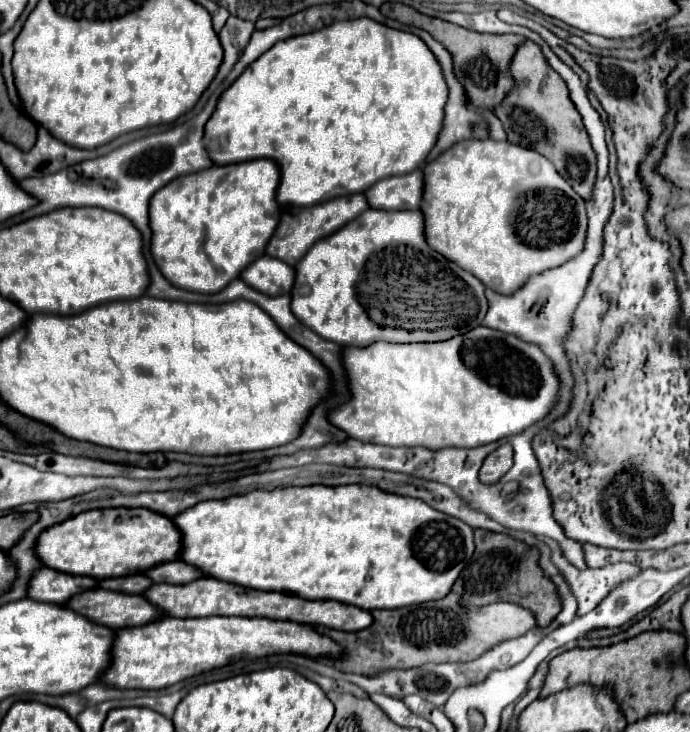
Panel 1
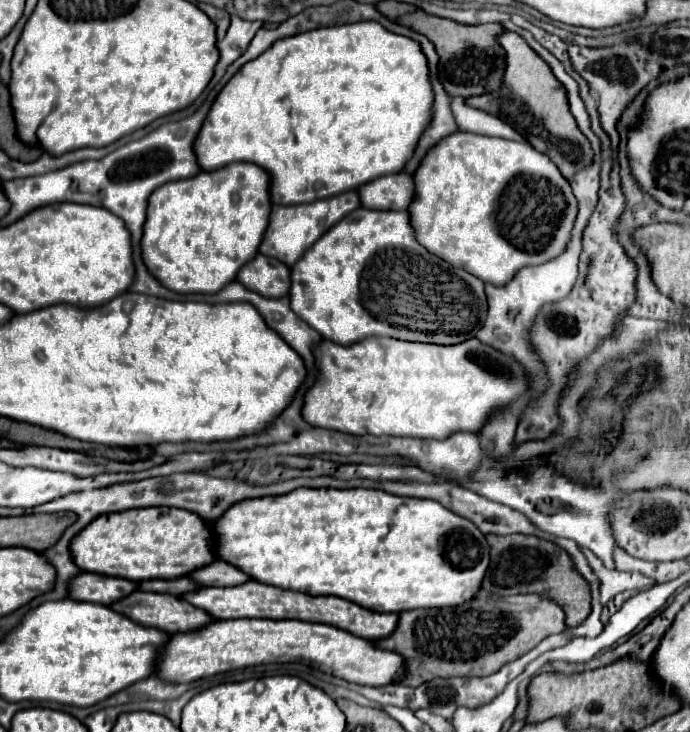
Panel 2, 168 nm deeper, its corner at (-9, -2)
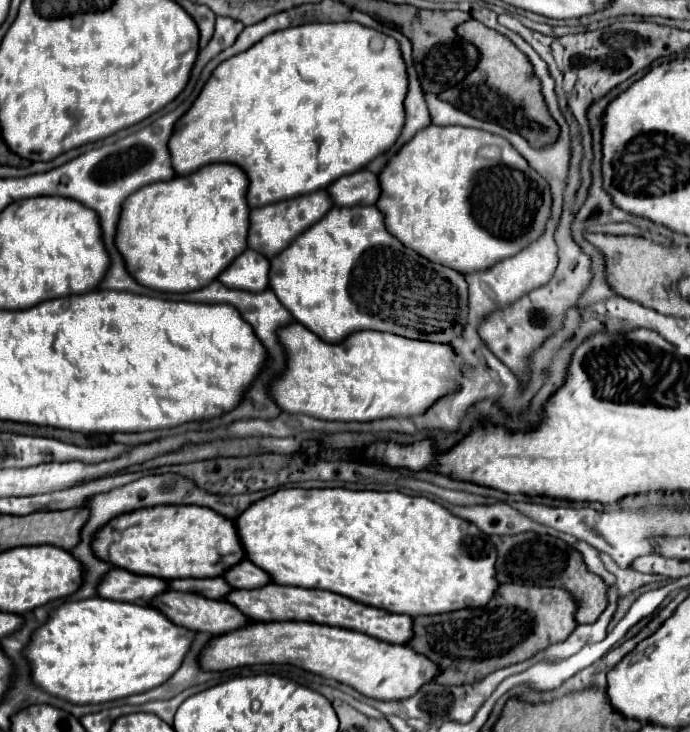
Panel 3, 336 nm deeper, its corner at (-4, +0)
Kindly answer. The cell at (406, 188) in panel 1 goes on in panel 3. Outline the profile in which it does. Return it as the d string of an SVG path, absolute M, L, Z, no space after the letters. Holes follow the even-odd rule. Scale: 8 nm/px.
M367 170L341 176L331 188L327 188L333 206L371 206L377 202L379 192L377 176Z

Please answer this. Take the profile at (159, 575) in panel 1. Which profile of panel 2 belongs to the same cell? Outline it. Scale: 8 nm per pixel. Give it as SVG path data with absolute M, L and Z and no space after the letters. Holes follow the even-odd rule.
M214 560L212 564L202 566L188 574L188 578L198 586L238 586L240 582L248 580L244 572L240 572L238 568L224 560Z

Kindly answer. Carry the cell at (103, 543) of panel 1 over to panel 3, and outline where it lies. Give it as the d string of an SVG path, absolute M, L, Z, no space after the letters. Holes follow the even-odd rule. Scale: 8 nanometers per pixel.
M155 506L117 516L97 532L93 550L101 560L117 568L163 580L217 578L247 558L235 522L203 506Z

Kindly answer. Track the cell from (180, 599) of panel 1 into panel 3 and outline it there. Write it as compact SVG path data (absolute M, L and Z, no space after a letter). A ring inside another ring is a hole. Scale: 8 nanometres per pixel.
M267 584L255 590L233 590L225 598L227 602L235 604L243 610L249 618L259 622L283 622L283 620L301 620L301 622L319 622L327 626L339 626L355 632L369 634L373 638L393 642L393 644L407 644L413 638L413 618L405 614L391 614L381 608L359 604L347 596L327 592L327 590L305 590L297 586L281 586L281 584Z

